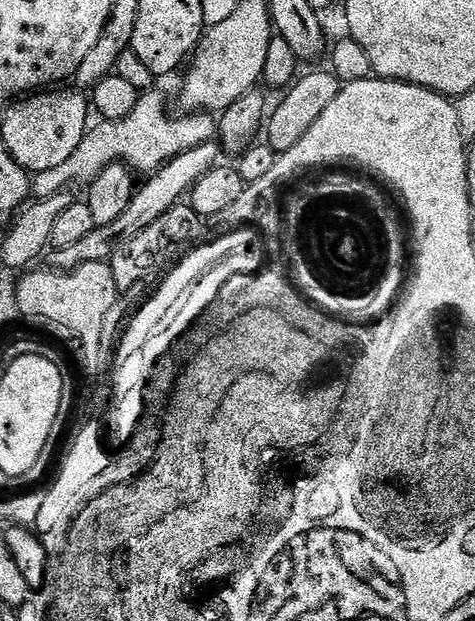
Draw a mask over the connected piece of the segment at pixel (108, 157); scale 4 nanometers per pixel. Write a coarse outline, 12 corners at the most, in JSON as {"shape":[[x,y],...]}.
{"shape":[[160,89],[99,121],[68,162],[33,173],[46,200],[110,164],[153,174],[217,135],[211,113],[166,114]]}

